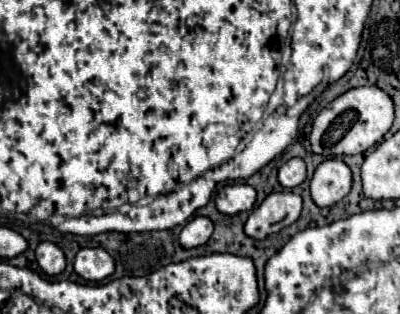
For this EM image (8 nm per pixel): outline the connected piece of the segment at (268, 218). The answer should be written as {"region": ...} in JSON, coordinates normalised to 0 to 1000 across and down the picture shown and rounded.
{"region":[[[678,611],[618,694],[613,745],[658,764],[733,713],[753,682],[753,624],[733,611]]]}

